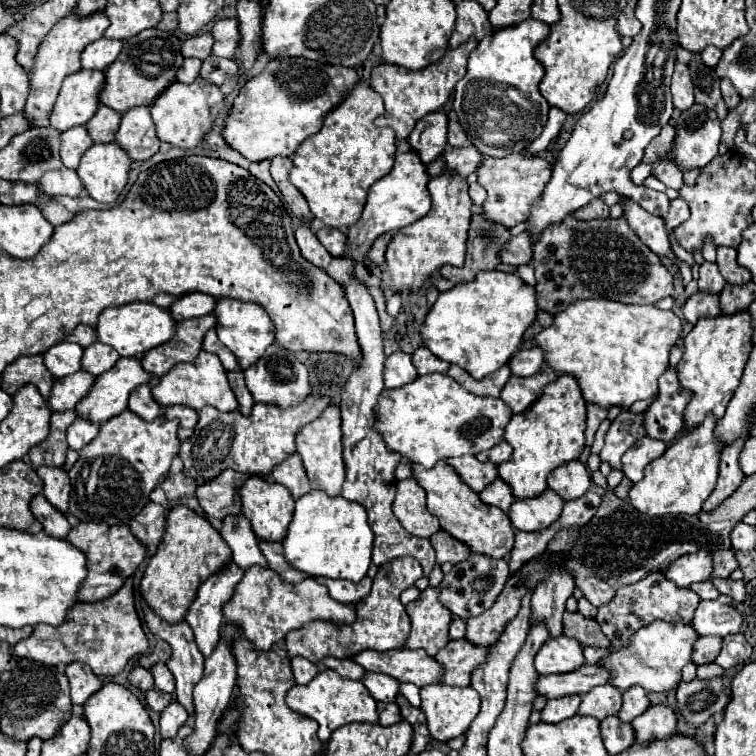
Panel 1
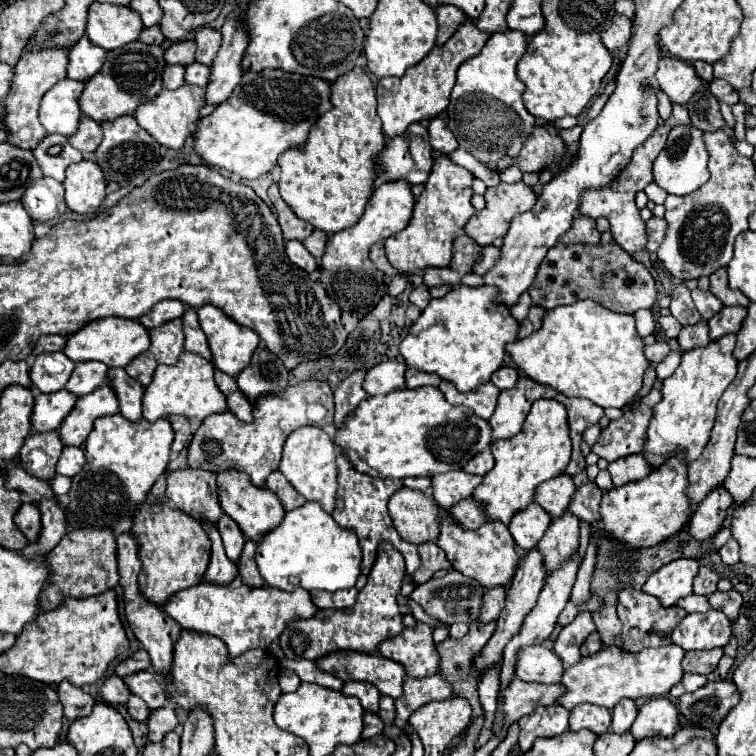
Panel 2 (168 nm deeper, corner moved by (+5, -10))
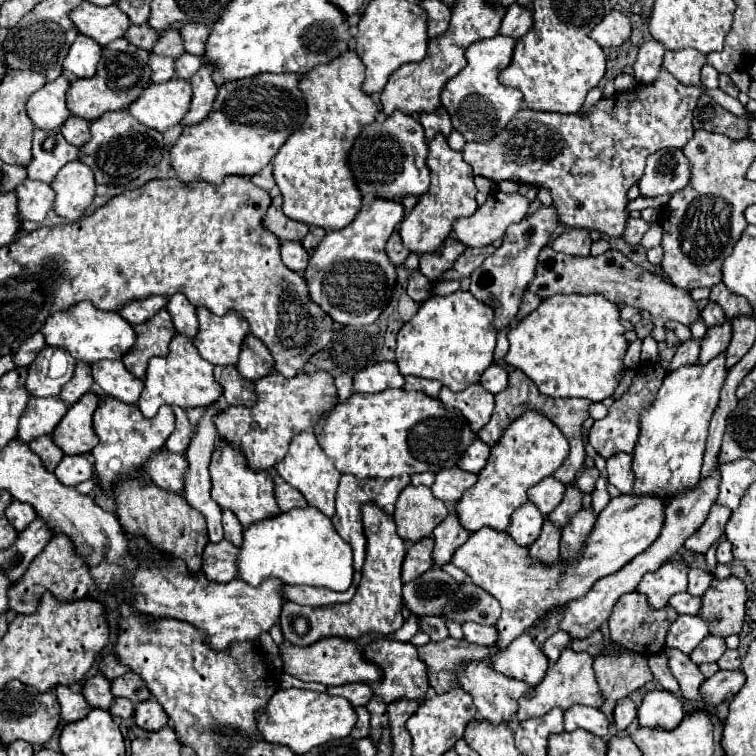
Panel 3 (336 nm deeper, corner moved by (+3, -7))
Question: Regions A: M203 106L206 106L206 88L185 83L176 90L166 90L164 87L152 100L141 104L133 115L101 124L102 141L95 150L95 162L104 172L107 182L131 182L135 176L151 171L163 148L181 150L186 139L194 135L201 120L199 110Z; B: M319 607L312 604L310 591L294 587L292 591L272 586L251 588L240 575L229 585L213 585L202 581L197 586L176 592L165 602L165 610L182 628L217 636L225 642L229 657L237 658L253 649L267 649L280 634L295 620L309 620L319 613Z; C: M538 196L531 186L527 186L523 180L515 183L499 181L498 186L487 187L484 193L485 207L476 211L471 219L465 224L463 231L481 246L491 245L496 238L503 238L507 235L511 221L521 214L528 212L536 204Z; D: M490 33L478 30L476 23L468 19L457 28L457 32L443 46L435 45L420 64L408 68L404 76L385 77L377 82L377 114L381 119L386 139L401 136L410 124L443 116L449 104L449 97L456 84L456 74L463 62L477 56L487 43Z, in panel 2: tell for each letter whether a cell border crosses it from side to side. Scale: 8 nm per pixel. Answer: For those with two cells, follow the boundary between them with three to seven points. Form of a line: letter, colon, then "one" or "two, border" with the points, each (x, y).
A: two, border (133, 115), (136, 121), (163, 147)
B: one
C: one
D: one

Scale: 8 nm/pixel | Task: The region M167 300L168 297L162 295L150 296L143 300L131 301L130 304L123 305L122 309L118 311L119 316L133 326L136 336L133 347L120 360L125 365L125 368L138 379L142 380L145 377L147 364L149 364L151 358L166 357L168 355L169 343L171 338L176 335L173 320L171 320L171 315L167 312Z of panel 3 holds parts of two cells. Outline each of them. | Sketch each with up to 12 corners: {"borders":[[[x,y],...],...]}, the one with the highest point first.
{"borders":[[[150,296],[123,305],[118,313],[132,326],[166,308],[168,297]],[[167,308],[133,325],[120,360],[142,380],[151,358],[168,355],[176,330]]]}

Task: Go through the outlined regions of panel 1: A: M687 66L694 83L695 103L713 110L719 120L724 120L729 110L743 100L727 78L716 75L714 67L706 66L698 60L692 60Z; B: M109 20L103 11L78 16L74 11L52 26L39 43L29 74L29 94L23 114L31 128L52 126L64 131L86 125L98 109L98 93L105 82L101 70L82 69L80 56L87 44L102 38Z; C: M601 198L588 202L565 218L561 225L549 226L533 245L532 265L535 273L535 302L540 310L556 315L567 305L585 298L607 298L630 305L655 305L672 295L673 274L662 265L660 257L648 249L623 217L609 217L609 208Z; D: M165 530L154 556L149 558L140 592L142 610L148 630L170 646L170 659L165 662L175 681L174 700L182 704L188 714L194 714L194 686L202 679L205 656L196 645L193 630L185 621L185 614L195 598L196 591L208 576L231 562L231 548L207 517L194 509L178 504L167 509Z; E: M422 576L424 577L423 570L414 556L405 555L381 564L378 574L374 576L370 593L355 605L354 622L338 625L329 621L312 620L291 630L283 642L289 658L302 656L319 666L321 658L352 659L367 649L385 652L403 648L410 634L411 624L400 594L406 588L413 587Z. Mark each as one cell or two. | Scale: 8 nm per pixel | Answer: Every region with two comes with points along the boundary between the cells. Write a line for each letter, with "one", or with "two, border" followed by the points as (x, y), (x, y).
A: two, border (721, 78), (719, 83), (720, 92), (725, 105), (729, 109)
B: two, border (81, 69), (70, 73), (61, 82), (53, 108), (49, 113), (50, 125)
C: two, border (572, 216), (582, 220), (608, 217)
D: two, border (143, 600), (155, 613), (167, 621), (184, 620)
E: one

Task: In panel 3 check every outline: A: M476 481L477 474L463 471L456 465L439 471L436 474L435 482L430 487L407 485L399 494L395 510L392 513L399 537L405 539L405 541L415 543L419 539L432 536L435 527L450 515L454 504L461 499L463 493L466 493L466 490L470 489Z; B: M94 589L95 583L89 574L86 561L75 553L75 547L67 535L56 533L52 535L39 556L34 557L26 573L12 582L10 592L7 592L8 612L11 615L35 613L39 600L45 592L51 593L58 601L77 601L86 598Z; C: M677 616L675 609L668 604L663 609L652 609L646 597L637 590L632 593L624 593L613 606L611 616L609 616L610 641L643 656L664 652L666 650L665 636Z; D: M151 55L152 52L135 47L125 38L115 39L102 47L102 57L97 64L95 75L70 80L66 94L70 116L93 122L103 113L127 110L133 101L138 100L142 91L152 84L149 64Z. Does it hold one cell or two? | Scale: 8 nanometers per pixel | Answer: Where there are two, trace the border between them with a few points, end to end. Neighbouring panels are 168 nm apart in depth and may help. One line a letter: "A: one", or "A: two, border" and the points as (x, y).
A: two, border (430, 487), (432, 494), (451, 508)
B: one
C: one
D: one

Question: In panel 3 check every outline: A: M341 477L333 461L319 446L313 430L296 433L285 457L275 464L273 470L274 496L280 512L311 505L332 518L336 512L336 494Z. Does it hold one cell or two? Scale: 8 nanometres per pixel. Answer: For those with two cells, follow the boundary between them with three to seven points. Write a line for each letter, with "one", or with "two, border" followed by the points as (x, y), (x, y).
A: two, border (273, 473), (275, 472), (294, 486), (308, 504)

